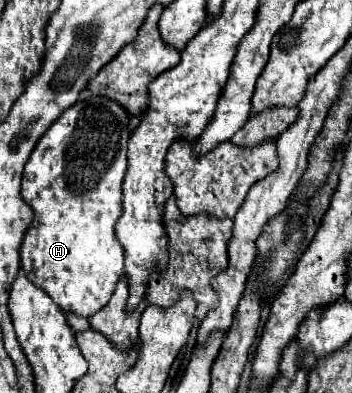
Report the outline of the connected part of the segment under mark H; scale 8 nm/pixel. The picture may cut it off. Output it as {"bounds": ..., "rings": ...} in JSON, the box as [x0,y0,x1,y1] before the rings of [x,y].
{"bounds":[21,96,131,316],"rings":[[[91,96],[83,102],[69,106],[41,136],[23,172],[21,194],[33,208],[33,222],[21,242],[21,268],[27,278],[45,290],[65,312],[79,316],[93,316],[101,310],[117,280],[125,274],[125,252],[115,234],[115,222],[121,216],[121,184],[127,172],[127,142],[131,114],[107,96]]]}

